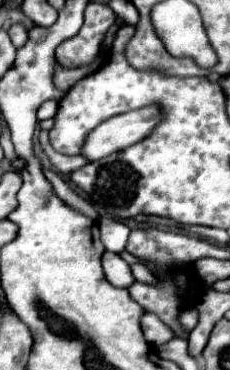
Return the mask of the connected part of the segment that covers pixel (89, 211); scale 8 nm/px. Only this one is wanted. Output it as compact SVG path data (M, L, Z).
M43 169L43 173L45 173L45 177L49 179L49 183L53 185L53 191L55 191L65 203L81 211L84 215L91 217L93 220L97 220L99 214L93 205L83 199L83 197L79 197L79 195L77 195L77 193L57 175L57 173L53 173L53 171L49 171L49 169Z

